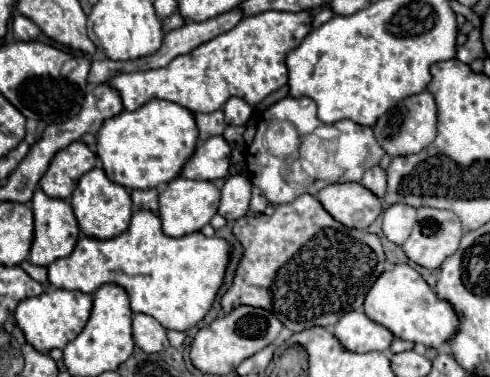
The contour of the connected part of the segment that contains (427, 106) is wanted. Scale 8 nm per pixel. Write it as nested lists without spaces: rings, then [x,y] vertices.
[[[428,92],[404,98],[394,108],[390,108],[372,128],[374,138],[378,140],[380,148],[390,156],[410,156],[424,150],[436,138],[436,104]]]

